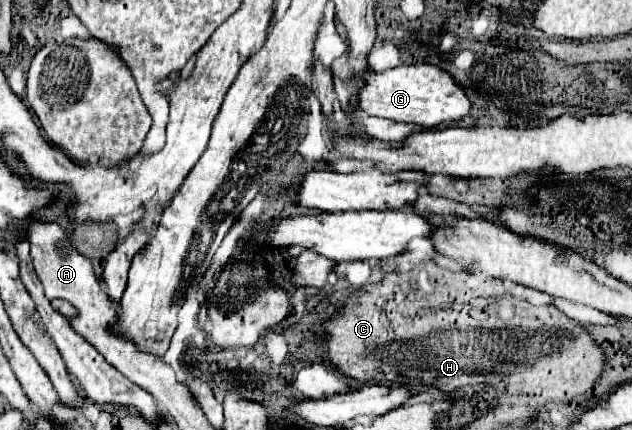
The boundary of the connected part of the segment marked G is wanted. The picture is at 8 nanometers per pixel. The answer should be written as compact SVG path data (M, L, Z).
M411 64L397 66L385 72L363 72L361 80L365 82L359 90L357 110L367 116L387 118L395 122L419 124L425 128L433 128L445 122L461 120L469 114L471 104L463 90L453 82L449 74L431 64Z

